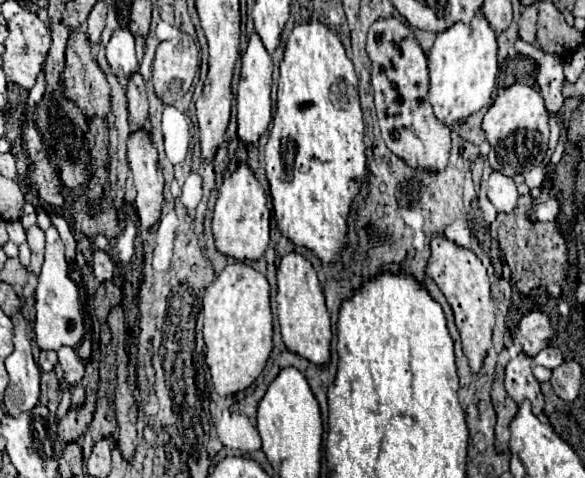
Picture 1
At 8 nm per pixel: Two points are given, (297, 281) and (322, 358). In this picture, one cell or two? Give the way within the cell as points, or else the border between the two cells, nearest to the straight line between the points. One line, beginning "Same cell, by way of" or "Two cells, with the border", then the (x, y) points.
Same cell, by way of (314, 347)

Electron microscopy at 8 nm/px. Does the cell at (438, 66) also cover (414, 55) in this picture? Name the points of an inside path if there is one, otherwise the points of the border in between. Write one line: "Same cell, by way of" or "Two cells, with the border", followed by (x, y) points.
Two cells, with the border (427, 52), (430, 74), (429, 102), (433, 107), (434, 115), (439, 120), (442, 120), (442, 123), (453, 128)

